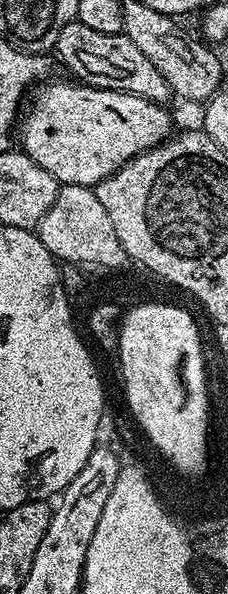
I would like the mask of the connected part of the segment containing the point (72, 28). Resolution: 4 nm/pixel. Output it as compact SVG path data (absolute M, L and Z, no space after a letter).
M79 22L63 25L59 33L59 41L55 48L55 55L61 58L61 63L70 71L74 80L90 87L102 87L112 91L131 93L135 97L143 97L152 103L168 104L171 92L167 81L163 81L163 73L147 61L147 57L135 46L135 41L122 38L111 41L107 33L99 33Z

